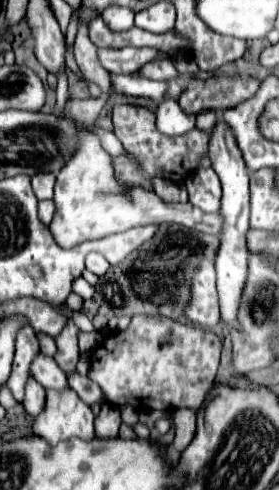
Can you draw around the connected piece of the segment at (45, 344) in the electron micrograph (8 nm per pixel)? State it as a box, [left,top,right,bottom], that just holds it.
[36,333,56,357]

